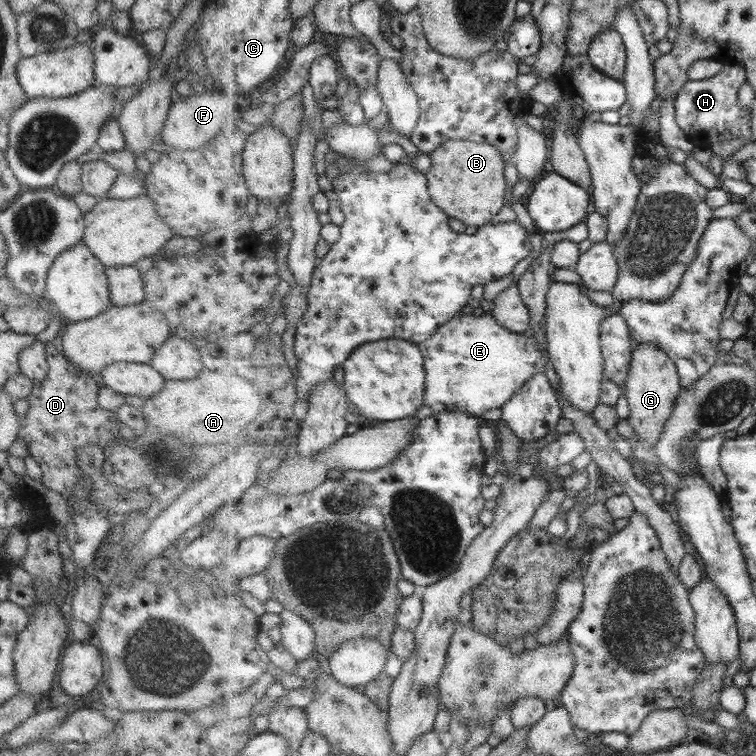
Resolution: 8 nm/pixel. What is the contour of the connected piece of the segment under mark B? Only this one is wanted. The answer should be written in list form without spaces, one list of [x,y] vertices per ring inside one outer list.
[[[449,140],[434,152],[432,163],[431,171],[426,174],[430,195],[451,218],[466,226],[484,227],[505,206],[508,190],[505,159],[495,145]]]

